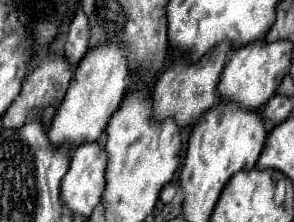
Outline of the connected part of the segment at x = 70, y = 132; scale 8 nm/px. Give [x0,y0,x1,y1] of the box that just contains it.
[47,43,129,147]

